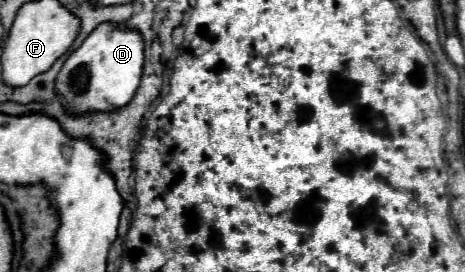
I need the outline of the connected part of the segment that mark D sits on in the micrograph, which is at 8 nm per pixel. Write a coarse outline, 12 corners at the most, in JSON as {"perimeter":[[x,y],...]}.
{"perimeter":[[98,24],[64,62],[56,90],[70,112],[126,106],[144,38]]}

